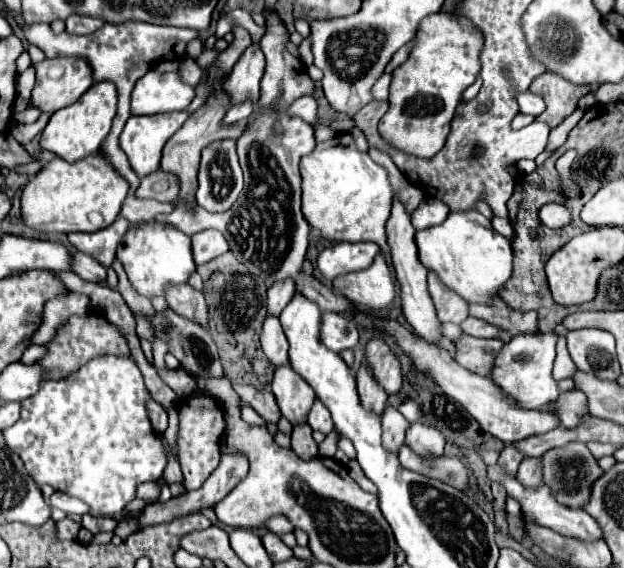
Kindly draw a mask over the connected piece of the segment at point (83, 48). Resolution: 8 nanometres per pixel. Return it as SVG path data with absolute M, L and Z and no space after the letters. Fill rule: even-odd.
M126 21L122 25L110 25L106 23L102 29L98 29L96 33L90 35L68 35L68 33L60 33L54 35L50 31L50 25L46 23L34 23L28 25L26 29L26 39L28 43L40 47L48 59L54 57L82 57L88 61L88 65L92 67L92 77L96 83L100 81L112 81L116 85L118 91L118 113L114 117L112 123L112 131L106 137L106 141L102 143L102 149L108 155L108 161L112 163L112 167L116 167L120 173L120 177L124 175L124 179L130 183L130 191L128 191L128 199L122 205L122 215L132 223L138 225L142 221L148 221L150 217L156 217L158 213L170 213L174 209L174 205L170 203L160 203L156 199L140 199L136 197L136 189L138 189L138 175L132 171L124 151L118 145L118 135L122 133L128 117L130 117L130 93L134 83L138 81L138 77L142 77L144 73L150 71L150 67L154 63L160 61L182 61L186 57L186 45L192 39L200 39L200 33L194 29L178 29L178 27L160 27L160 25L150 25L150 23L138 23L138 21Z

